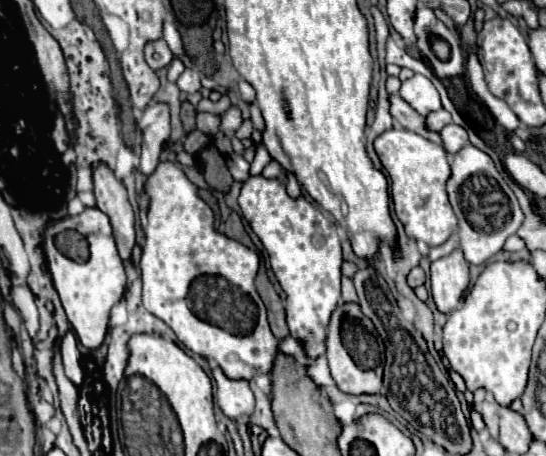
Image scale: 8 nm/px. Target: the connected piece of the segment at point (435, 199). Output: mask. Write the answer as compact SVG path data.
M393 127L375 139L375 151L391 177L393 207L397 219L405 227L405 233L431 247L445 243L457 229L457 217L445 191L445 181L451 175L445 149L409 129Z

